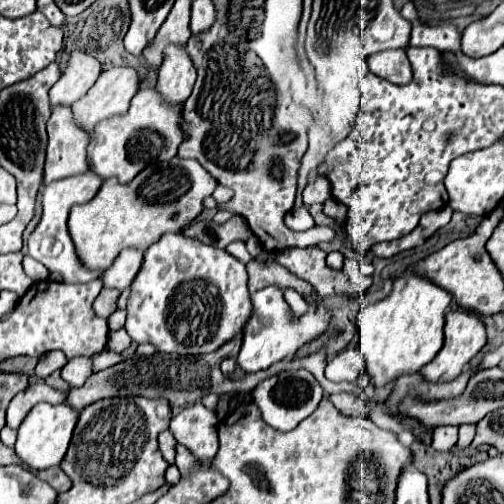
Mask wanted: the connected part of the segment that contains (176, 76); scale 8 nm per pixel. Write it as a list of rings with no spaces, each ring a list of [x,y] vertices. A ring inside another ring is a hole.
[[[167,45],[157,81],[157,91],[163,101],[169,105],[181,105],[191,95],[195,77],[197,73],[185,45]]]

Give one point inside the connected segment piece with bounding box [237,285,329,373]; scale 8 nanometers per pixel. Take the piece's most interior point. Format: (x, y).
(271, 333)

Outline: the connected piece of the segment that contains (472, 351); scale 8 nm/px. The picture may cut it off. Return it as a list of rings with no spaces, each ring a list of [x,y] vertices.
[[[463,309],[449,311],[445,321],[445,345],[437,353],[437,357],[421,369],[423,377],[427,377],[427,381],[453,381],[463,369],[469,367],[469,361],[483,349],[485,343],[487,343],[485,323],[475,313]]]

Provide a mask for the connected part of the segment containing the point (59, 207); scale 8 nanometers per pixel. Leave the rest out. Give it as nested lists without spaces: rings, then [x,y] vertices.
[[[89,169],[81,175],[65,177],[63,181],[53,181],[53,183],[45,185],[45,189],[43,189],[43,217],[41,217],[37,229],[33,231],[33,235],[29,237],[29,249],[31,249],[33,259],[43,263],[49,271],[61,273],[67,283],[87,283],[87,281],[93,281],[93,279],[101,277],[101,273],[103,273],[103,271],[87,269],[79,261],[79,257],[75,253],[75,245],[73,245],[69,229],[67,229],[69,209],[77,203],[91,201],[97,195],[97,191],[101,189],[101,183],[103,183],[103,179]]]

